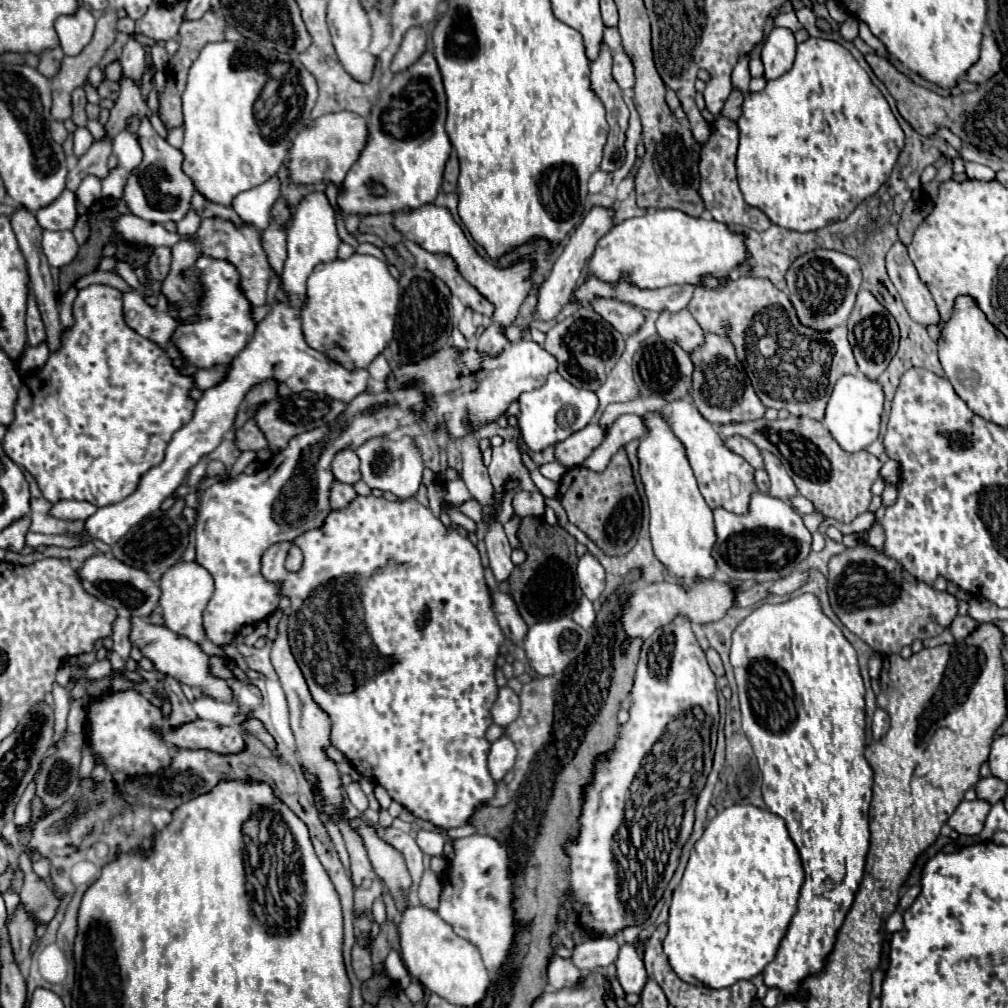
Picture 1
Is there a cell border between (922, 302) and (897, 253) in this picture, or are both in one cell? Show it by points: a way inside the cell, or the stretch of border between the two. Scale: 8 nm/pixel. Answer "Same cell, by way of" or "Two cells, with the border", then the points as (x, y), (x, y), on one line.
Same cell, by way of (909, 278)

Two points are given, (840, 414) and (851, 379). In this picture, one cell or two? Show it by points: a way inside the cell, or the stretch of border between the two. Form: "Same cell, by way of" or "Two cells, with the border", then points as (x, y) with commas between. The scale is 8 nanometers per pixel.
Same cell, by way of (846, 410)

